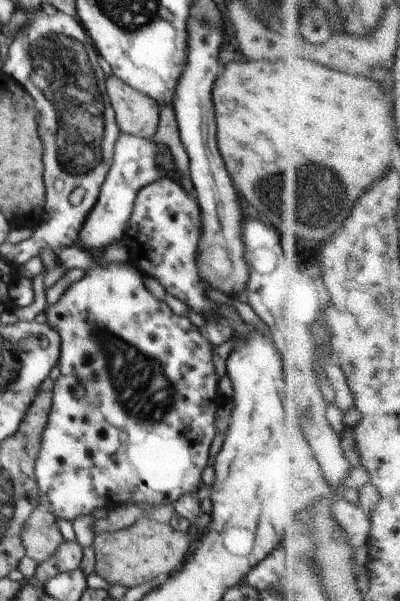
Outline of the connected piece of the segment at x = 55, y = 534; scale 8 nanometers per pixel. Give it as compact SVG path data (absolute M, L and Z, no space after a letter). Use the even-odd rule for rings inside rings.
M42 506L27 518L22 528L20 540L24 546L25 556L35 560L37 564L54 556L63 538L56 525L57 517Z

